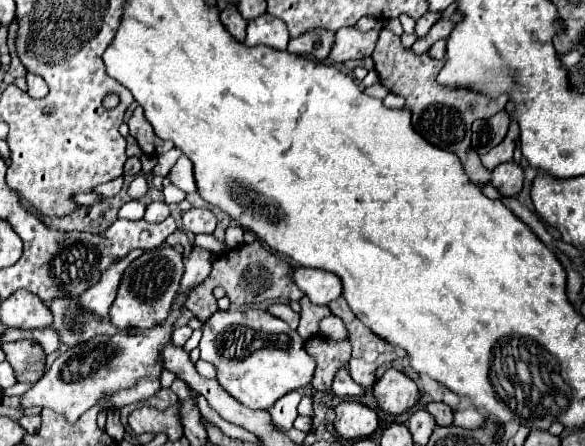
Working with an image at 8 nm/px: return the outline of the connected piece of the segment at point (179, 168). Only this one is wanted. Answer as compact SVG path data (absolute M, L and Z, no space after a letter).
M181 155L177 159L173 169L169 171L169 179L171 179L173 185L183 189L185 193L195 193L197 191L195 179L193 179L193 165L191 165L191 161L185 155Z

